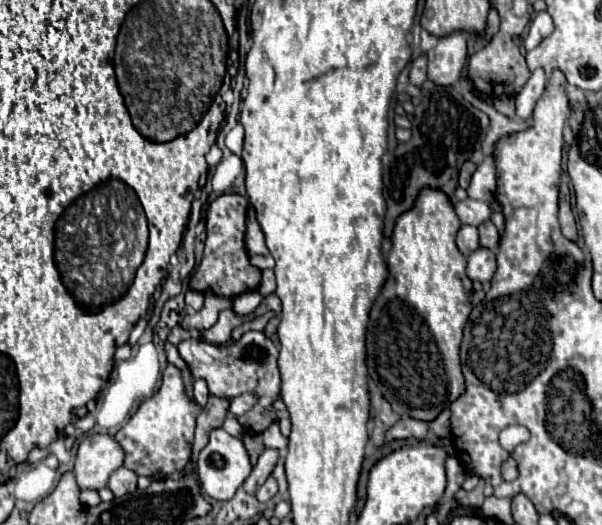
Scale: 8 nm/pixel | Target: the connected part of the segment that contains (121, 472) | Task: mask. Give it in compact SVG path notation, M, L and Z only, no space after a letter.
M121 466L121 468L117 468L117 470L111 474L107 486L111 488L111 492L113 492L115 496L129 494L129 492L137 490L137 474L135 474L133 470Z

